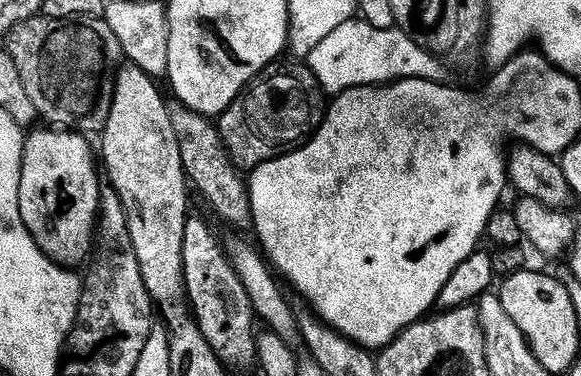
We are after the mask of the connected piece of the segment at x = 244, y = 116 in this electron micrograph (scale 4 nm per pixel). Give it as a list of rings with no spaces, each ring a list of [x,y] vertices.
[[[302,62],[282,63],[267,64],[259,70],[216,117],[222,145],[239,170],[253,170],[265,160],[282,155],[291,146],[305,141],[322,123],[324,93],[312,70]]]

